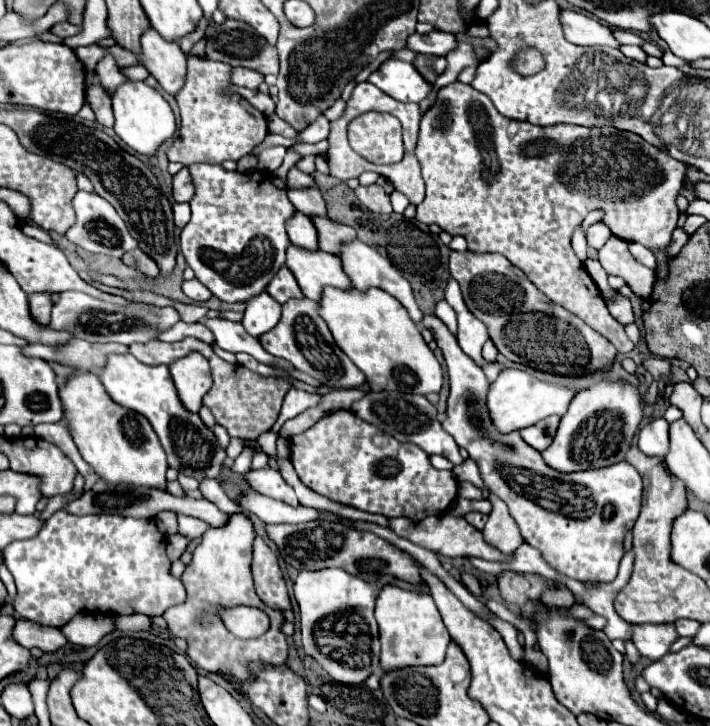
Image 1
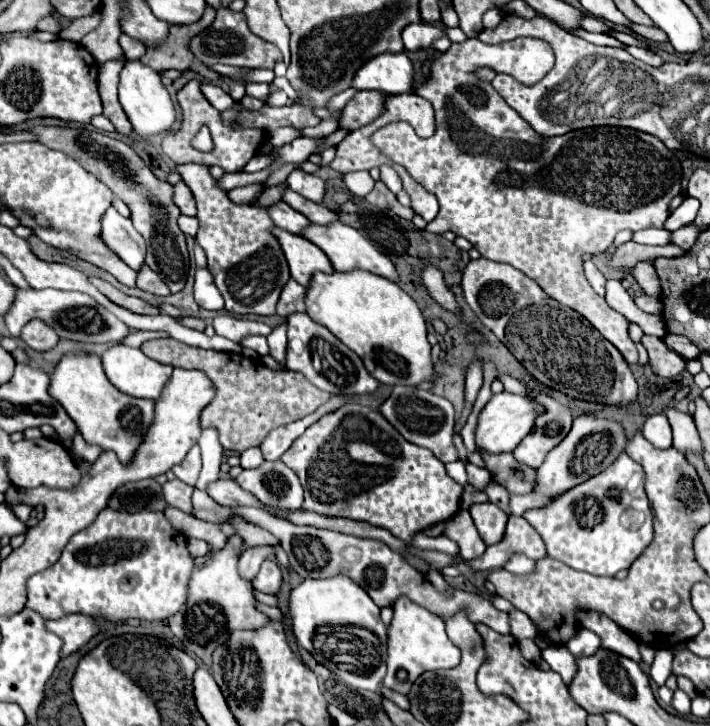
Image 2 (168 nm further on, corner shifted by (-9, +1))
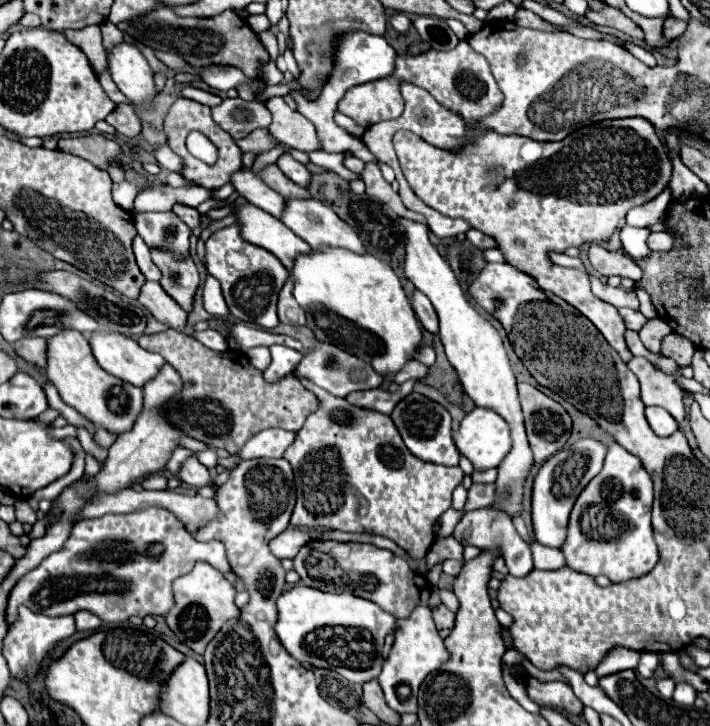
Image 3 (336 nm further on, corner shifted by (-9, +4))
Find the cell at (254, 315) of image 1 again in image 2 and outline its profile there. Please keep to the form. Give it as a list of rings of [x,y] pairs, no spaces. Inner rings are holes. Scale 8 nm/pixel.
[[[286,323],[272,327],[272,333],[266,337],[270,345],[270,355],[284,365],[284,349],[286,349]]]

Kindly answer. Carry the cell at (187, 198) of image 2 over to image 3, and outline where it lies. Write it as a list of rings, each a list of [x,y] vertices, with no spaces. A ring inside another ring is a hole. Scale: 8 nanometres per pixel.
[[[176,204],[172,212],[176,212],[176,216],[178,216],[190,230],[194,230],[196,226],[200,226],[200,214],[198,214],[196,208],[186,208],[186,206],[182,206],[182,204]]]

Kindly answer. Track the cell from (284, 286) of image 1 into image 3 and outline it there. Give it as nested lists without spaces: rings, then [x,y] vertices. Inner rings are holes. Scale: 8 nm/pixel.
[[[286,280],[286,284],[280,290],[278,296],[278,318],[282,324],[306,324],[304,310],[300,310],[298,302],[292,298],[292,280]]]

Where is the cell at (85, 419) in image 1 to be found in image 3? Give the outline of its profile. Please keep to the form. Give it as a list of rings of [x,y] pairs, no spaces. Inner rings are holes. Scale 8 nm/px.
[[[72,328],[60,330],[56,336],[48,338],[46,354],[46,376],[56,386],[66,404],[76,408],[94,426],[102,426],[112,434],[122,434],[124,430],[132,428],[134,420],[142,412],[142,388],[126,384],[124,380],[118,380],[116,376],[104,372],[94,360],[94,354],[84,334]]]

